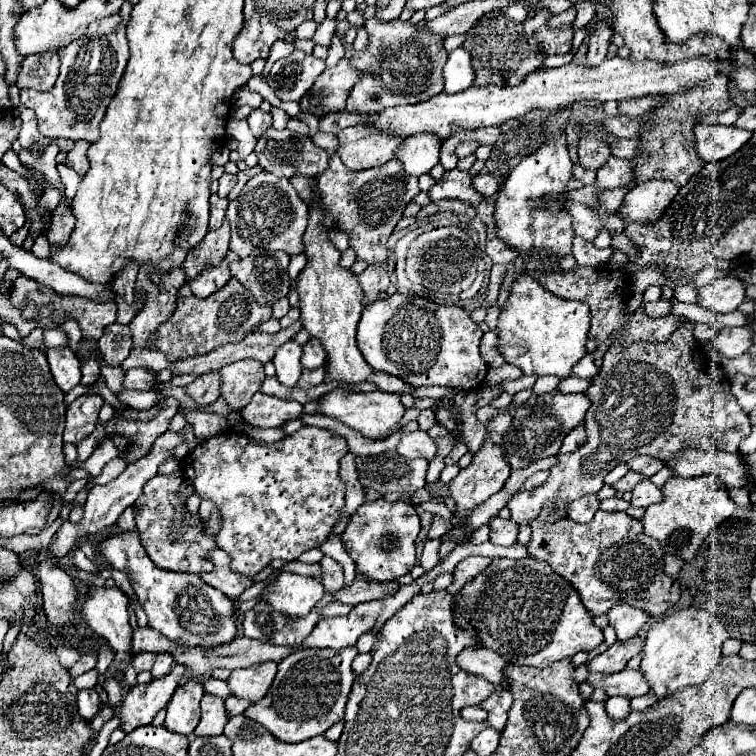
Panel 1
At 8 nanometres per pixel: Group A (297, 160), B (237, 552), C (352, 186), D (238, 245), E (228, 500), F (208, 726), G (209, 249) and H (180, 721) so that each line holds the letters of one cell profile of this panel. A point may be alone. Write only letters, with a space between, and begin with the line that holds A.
A
B E
C
D
F
G
H

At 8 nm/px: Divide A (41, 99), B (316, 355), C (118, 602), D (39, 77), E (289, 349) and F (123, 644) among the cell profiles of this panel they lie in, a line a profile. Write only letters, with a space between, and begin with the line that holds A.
A
B
C F
D
E

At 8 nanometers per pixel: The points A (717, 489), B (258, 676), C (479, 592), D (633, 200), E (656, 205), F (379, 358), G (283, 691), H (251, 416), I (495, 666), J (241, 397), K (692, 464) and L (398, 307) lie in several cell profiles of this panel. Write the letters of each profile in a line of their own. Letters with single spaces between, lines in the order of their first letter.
A
B
C
D E
F L
G
H
I
J
K

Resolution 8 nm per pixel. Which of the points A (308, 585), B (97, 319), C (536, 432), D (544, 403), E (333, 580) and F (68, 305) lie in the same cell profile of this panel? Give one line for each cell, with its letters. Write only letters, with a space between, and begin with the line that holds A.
A
B F
C D
E

